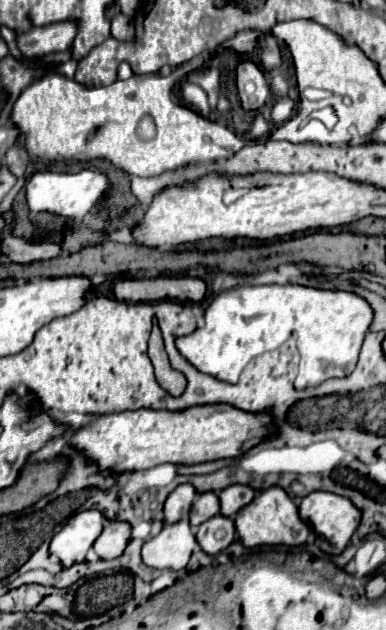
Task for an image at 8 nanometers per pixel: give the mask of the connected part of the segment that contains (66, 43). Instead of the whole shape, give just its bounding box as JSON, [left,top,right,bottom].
[18,19,78,57]

